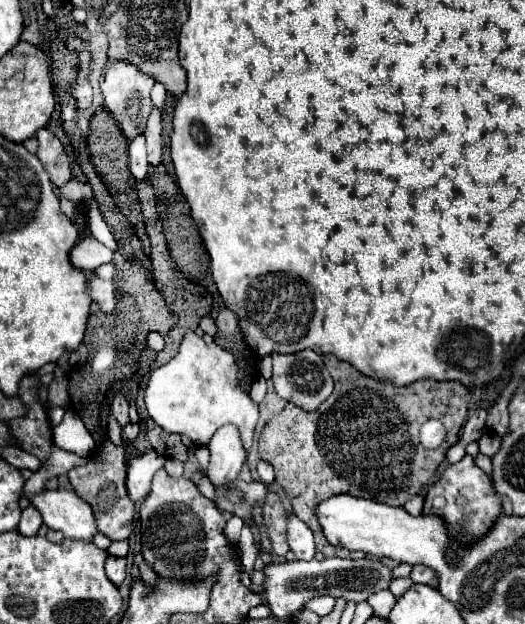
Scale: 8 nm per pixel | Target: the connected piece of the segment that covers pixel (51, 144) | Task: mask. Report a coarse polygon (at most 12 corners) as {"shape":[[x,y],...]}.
{"shape":[[38,130],[36,156],[52,184],[70,180],[70,162],[60,140]]}

